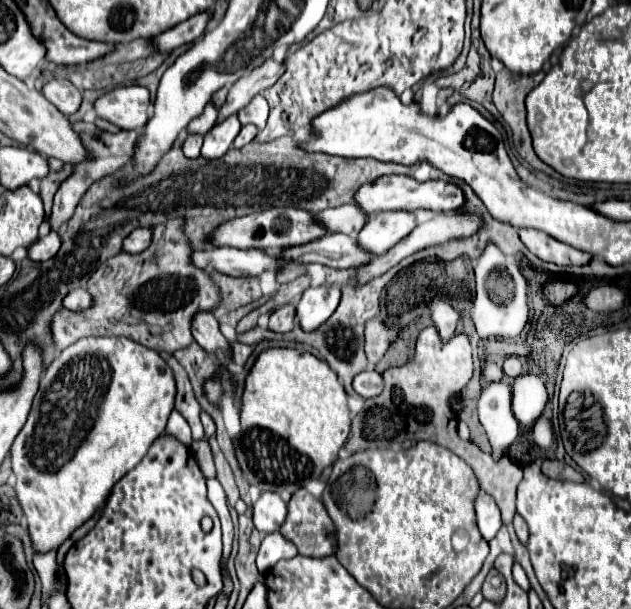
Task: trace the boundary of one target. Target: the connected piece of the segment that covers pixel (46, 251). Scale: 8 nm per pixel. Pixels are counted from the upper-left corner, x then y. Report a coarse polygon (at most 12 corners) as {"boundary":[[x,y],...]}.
{"boundary":[[56,231],[30,247],[32,261],[48,261],[62,247]]}

